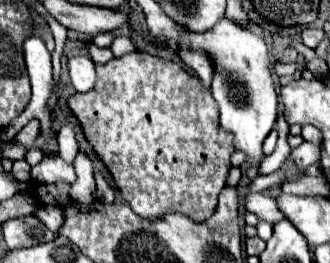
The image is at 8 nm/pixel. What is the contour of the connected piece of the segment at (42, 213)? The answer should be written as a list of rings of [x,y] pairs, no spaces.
[[[41,205],[39,212],[37,212],[37,216],[39,216],[39,220],[41,220],[53,234],[59,232],[59,228],[61,228],[64,221],[63,214],[61,214],[61,210],[59,210],[57,206],[45,207]]]

